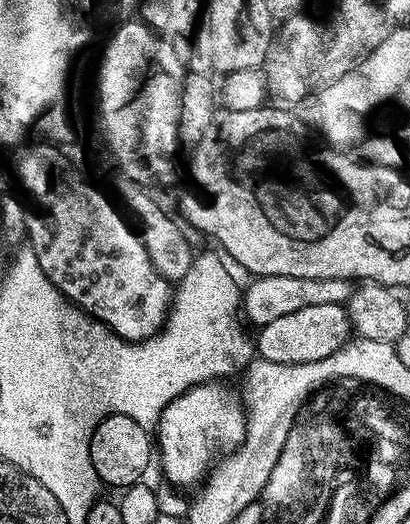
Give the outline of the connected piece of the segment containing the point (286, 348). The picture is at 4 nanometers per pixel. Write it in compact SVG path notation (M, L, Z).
M327 304L294 310L294 314L285 314L282 318L263 325L257 332L260 333L255 333L254 348L259 359L283 364L305 364L326 358L334 354L334 350L348 343L352 323L348 320L348 310L345 305Z

